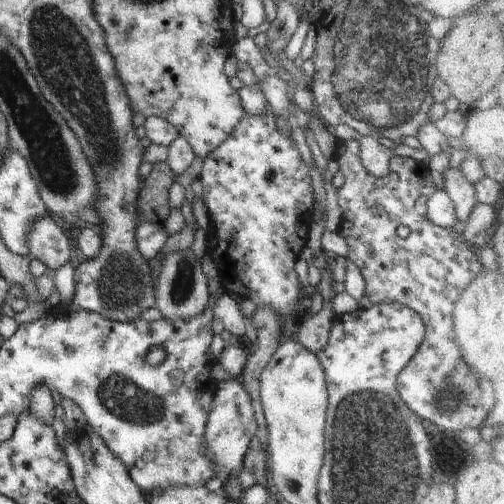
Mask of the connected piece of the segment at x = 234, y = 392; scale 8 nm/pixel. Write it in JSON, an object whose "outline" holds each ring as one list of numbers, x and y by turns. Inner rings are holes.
{"outline":[[239,378,217,381,208,413,205,437,209,446,209,457,214,461,221,479,225,480,230,475,238,476,243,469,243,458,250,441,257,434,257,426,251,396]]}

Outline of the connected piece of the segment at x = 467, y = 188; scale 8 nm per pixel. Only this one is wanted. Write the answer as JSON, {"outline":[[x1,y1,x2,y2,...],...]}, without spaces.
{"outline":[[448,166,442,176,443,189,454,203,457,221,467,221,477,203,474,185,463,177,459,167,451,168]]}

